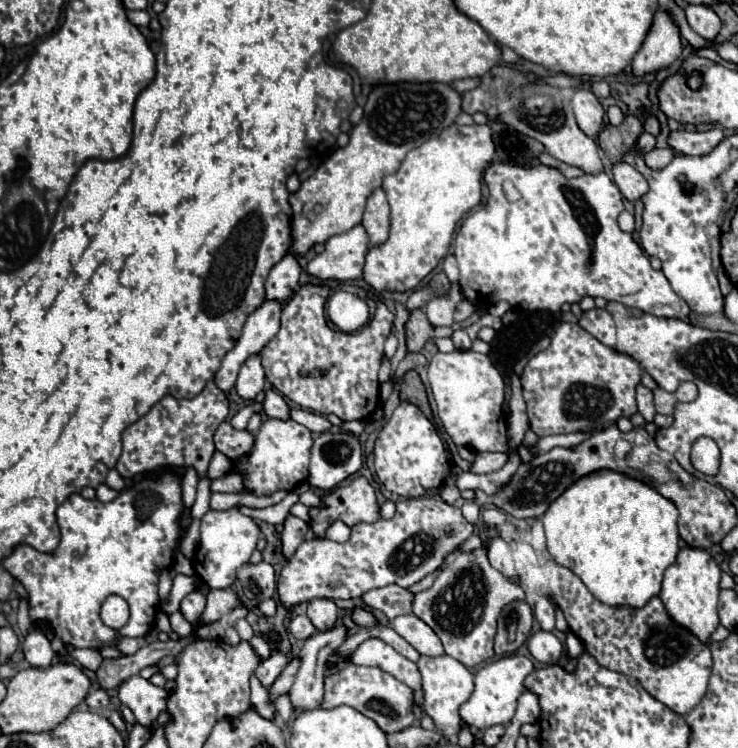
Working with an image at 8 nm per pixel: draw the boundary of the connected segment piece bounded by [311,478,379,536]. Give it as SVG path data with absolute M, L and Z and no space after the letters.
M355 478L347 486L335 488L323 502L327 508L311 508L311 528L319 536L323 536L329 520L343 520L347 526L379 520L375 490L365 478Z

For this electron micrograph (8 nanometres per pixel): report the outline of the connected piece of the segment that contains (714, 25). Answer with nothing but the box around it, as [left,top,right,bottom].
[685,4,721,40]

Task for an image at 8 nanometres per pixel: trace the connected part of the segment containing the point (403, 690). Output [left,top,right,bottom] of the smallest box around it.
[319,662,413,732]

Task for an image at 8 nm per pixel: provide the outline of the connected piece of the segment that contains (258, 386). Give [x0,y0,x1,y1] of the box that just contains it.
[235,356,265,400]

